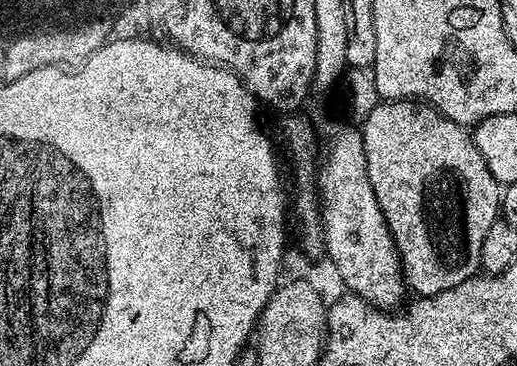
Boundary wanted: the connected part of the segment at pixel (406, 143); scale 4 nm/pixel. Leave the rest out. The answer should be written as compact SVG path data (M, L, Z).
M382 100L361 119L360 129L364 156L368 164L368 180L372 180L372 192L376 192L376 200L380 204L380 212L384 212L384 220L390 229L394 248L402 262L402 273L406 285L415 295L429 296L445 290L456 288L456 284L464 284L464 280L475 277L480 270L480 248L484 245L484 235L488 228L500 218L500 184L488 172L488 164L484 164L484 156L480 156L480 148L476 148L473 133L467 127L456 124L448 116L441 114L437 108L421 100Z

